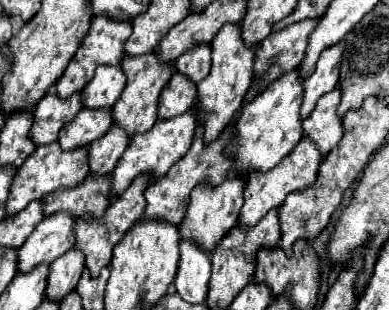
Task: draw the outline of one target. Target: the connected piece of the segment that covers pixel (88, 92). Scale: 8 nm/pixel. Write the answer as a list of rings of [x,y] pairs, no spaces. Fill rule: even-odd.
[[[100,65],[92,81],[84,87],[84,107],[112,107],[126,87],[126,75],[120,65]]]

